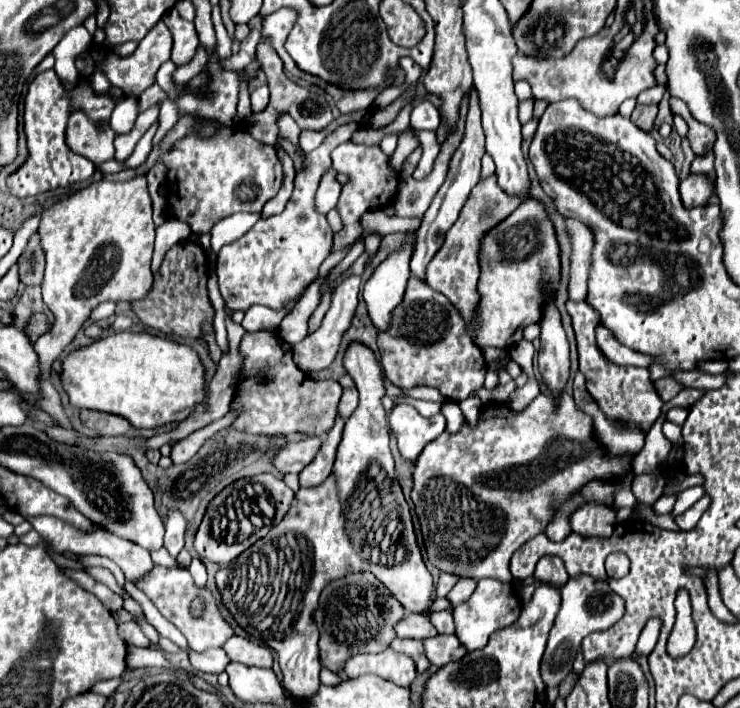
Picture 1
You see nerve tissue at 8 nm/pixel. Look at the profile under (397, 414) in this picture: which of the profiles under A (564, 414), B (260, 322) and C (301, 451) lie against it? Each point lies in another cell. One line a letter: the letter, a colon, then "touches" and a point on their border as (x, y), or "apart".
A: touches (427, 443)
B: apart
C: apart

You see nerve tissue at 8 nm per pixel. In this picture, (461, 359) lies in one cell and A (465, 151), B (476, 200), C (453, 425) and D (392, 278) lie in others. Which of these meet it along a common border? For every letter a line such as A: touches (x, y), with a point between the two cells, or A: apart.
A: touches (417, 276)
B: touches (448, 298)
C: touches (451, 401)
D: touches (396, 305)

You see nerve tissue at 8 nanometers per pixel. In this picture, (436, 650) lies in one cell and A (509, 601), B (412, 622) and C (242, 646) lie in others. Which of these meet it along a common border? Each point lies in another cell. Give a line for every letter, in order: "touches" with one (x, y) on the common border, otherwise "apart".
A: touches (460, 642)
B: touches (431, 636)
C: apart

